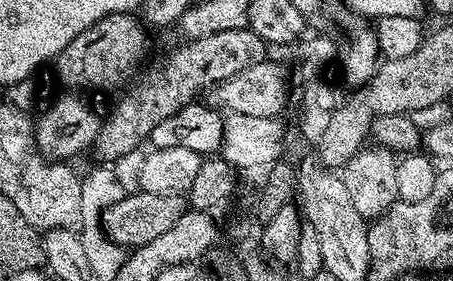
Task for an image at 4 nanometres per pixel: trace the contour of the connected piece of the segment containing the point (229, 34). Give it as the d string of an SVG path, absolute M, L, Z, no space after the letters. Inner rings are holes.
M239 28L238 30L222 30L222 34L214 34L206 38L197 40L185 39L184 44L180 44L165 60L156 60L120 97L116 100L116 105L109 110L108 116L103 117L100 126L100 137L96 139L94 152L101 156L101 161L114 162L122 158L122 154L130 154L141 147L140 143L147 141L151 137L154 126L158 122L163 122L165 118L170 118L170 114L178 114L188 104L193 103L197 98L203 97L209 89L223 80L233 78L248 66L253 66L259 60L265 59L266 44L260 40L258 34L252 29Z

